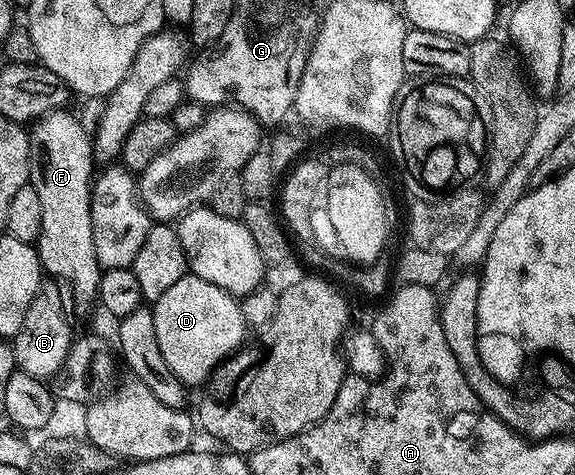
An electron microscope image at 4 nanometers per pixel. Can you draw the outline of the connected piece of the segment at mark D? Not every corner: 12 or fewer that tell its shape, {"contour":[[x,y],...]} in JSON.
{"contour":[[187,275],[152,302],[186,387],[242,348],[238,298]]}

